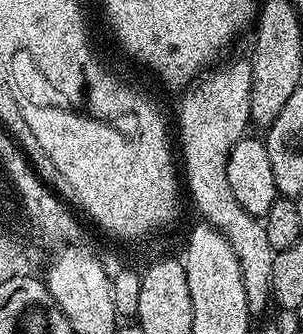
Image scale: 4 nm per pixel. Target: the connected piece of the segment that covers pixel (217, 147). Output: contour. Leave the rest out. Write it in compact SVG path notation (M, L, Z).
M234 59L224 65L217 64L203 70L191 84L183 90L180 103L180 121L176 123L180 127L180 137L182 139L182 159L186 171L186 181L190 195L194 201L197 211L201 217L211 227L218 228L223 236L230 243L239 259L241 275L246 293L247 307L249 314L256 315L262 312L266 305L270 303L271 283L270 271L273 270L273 255L275 250L270 247L266 229L263 222L251 216L245 208L238 203L238 199L231 190L230 181L227 178L226 165L229 163L229 155L232 147L245 136L247 128L251 122L252 112L250 103L252 102L252 65L247 59Z

